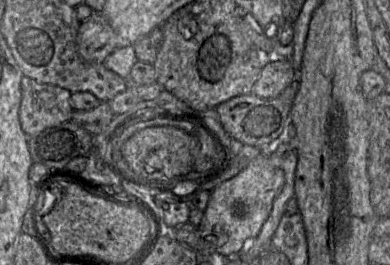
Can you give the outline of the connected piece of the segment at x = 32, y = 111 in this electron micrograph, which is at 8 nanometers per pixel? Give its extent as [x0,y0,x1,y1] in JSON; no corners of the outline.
[19,76,72,135]

